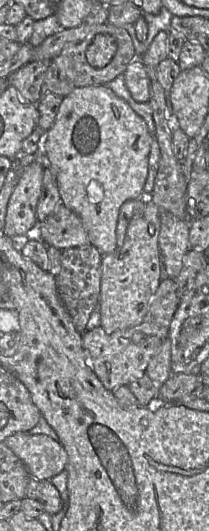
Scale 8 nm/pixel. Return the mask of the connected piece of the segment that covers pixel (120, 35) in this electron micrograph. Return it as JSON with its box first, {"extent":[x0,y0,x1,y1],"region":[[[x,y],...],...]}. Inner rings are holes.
{"extent":[42,22,136,97],"region":[[[106,22],[92,30],[83,41],[65,46],[61,53],[51,60],[42,85],[42,97],[46,93],[53,93],[55,95],[65,97],[76,88],[91,85],[106,85],[108,82],[115,79],[118,75],[124,74],[127,66],[135,58],[136,52],[131,36],[127,30],[124,27],[116,27]],[[99,33],[112,35],[117,41],[117,51],[108,65],[103,68],[94,68],[88,63],[85,52],[93,38]]]}

